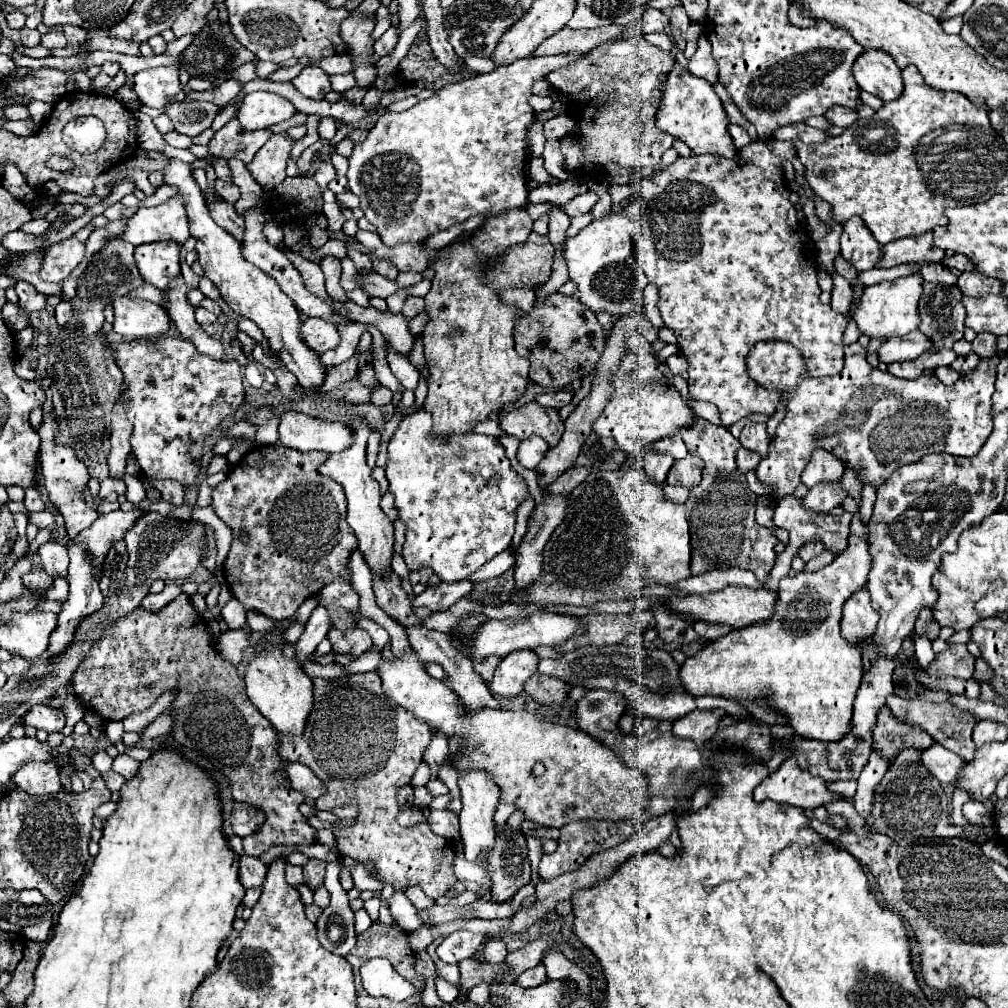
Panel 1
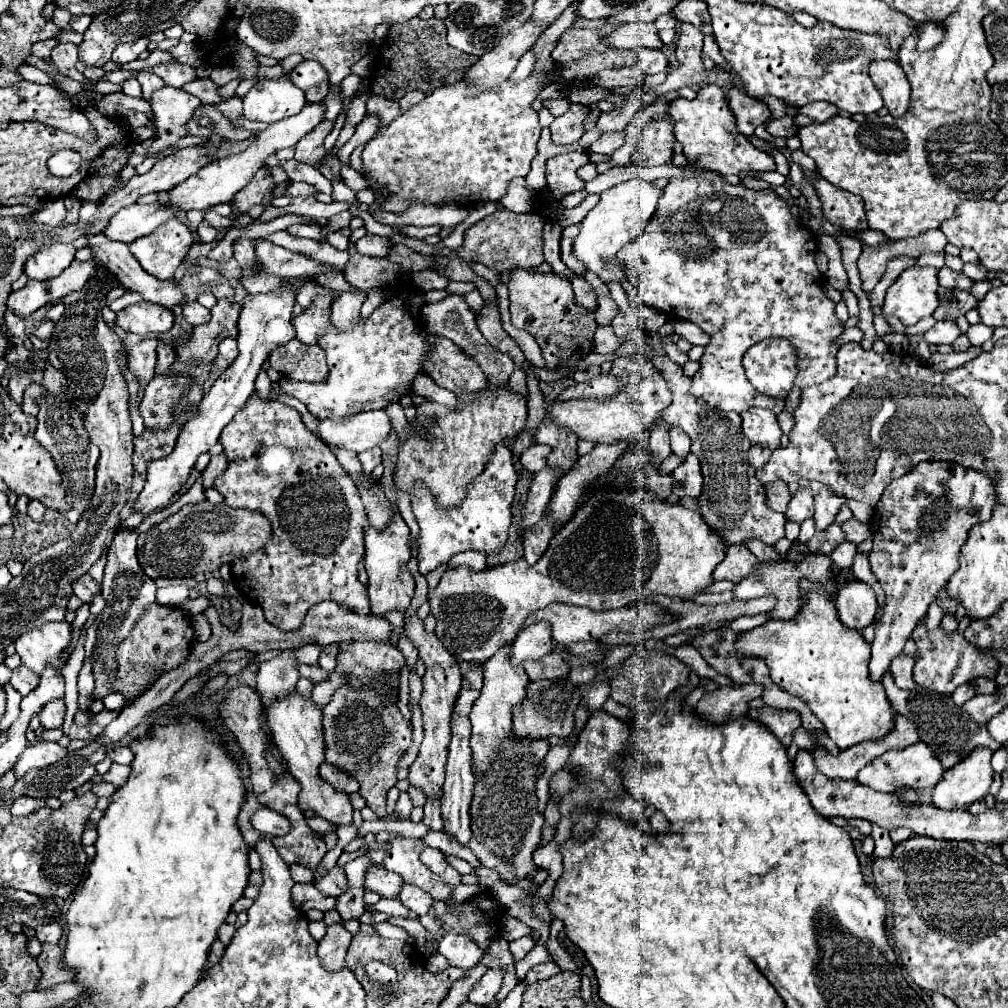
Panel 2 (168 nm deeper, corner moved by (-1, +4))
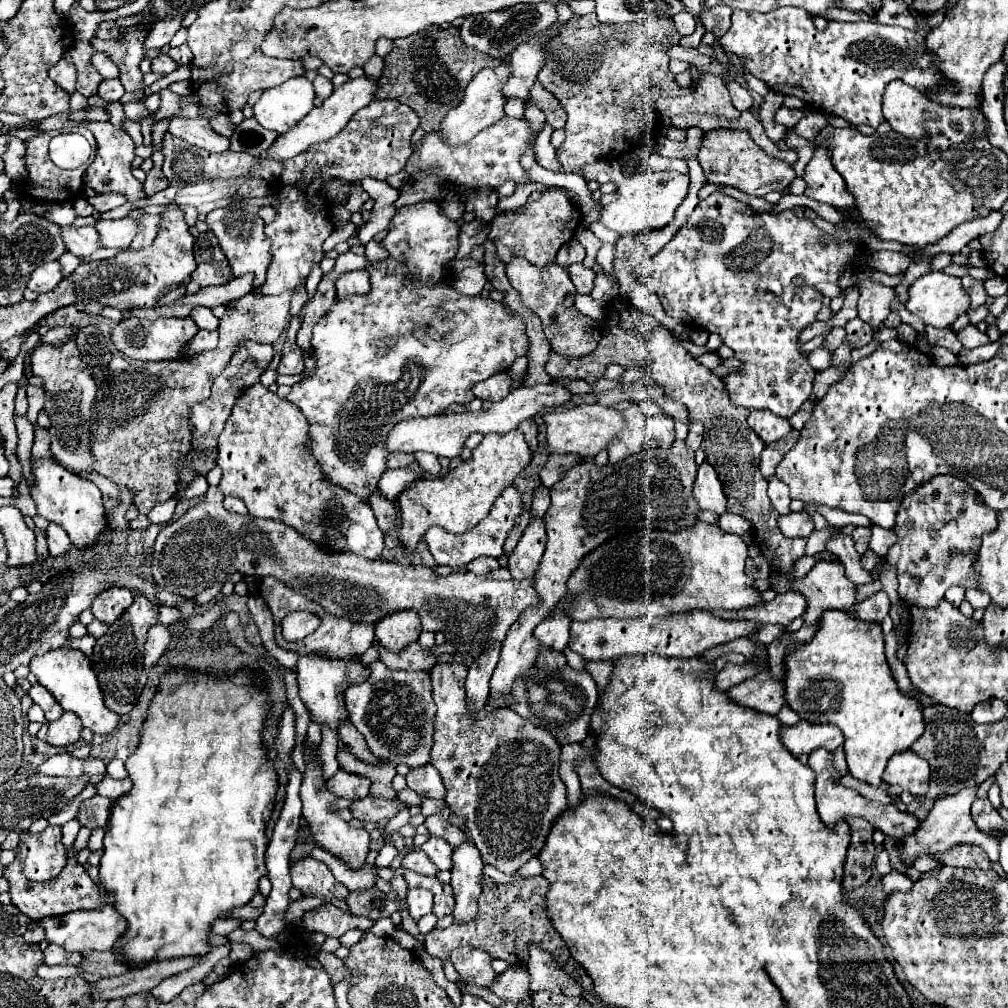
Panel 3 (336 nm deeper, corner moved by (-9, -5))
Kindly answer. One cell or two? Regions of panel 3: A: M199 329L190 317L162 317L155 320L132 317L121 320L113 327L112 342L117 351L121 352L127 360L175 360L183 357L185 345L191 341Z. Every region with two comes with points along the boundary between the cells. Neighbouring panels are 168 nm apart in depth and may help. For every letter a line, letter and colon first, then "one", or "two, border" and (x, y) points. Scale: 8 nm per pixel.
A: one

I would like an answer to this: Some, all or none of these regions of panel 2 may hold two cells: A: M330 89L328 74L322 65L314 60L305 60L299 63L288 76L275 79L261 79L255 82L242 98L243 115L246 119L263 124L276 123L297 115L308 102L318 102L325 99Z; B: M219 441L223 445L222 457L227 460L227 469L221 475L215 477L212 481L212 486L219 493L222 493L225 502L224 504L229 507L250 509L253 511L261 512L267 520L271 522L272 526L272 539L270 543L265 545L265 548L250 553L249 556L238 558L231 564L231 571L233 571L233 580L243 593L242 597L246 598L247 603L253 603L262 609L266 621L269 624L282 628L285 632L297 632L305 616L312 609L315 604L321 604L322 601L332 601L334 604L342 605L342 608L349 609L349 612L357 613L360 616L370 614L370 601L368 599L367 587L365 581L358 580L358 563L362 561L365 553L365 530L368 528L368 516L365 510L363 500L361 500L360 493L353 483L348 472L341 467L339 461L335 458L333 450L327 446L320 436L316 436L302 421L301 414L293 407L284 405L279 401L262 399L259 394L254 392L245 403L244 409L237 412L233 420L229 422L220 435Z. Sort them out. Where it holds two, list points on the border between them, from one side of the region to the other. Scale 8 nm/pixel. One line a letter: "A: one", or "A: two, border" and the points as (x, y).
A: two, border (287, 76), (302, 90), (304, 97), (308, 101)
B: one

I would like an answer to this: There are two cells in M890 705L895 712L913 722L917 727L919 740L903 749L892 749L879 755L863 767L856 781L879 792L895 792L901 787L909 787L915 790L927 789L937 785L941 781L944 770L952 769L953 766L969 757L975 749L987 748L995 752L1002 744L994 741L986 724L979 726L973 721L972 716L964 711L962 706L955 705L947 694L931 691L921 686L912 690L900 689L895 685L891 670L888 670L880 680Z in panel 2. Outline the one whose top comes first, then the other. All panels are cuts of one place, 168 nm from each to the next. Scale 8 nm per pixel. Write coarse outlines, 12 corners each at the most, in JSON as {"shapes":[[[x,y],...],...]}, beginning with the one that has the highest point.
{"shapes":[[[880,682],[944,770],[1002,746],[947,694]],[[923,741],[883,752],[856,781],[874,791],[921,790],[942,763]]]}

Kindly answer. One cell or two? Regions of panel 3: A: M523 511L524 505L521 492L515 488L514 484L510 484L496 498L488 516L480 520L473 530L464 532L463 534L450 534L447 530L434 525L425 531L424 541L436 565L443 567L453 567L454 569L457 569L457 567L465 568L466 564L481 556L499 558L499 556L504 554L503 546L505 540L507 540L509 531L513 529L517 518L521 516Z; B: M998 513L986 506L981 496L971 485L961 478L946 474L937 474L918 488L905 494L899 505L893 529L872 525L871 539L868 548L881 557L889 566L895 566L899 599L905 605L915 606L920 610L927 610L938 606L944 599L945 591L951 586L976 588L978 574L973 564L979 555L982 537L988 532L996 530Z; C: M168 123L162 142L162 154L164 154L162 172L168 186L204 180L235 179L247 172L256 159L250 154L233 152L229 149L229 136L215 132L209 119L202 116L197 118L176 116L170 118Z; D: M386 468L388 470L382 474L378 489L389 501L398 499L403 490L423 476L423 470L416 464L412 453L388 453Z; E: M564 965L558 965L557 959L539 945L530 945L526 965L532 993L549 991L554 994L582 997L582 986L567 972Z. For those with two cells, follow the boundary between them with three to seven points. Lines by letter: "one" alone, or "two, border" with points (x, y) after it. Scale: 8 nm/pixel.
A: one
B: two, border (892, 529), (895, 534), (895, 540), (888, 547), (884, 559)
C: two, border (166, 133), (168, 132), (210, 152), (228, 149)
D: two, border (415, 463), (413, 462), (405, 467), (388, 469)
E: one

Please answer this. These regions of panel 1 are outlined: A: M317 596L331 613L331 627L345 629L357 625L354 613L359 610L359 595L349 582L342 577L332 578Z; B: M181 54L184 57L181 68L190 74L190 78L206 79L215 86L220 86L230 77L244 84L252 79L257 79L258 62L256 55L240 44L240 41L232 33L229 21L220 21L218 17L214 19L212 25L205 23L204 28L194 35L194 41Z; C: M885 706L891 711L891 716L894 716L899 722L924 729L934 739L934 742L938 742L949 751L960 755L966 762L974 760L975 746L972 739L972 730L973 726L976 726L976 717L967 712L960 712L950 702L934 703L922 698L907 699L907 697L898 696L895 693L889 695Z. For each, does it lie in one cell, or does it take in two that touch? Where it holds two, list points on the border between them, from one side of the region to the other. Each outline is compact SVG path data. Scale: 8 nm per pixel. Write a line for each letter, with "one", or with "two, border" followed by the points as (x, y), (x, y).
A: one
B: two, border (256, 60), (242, 64), (230, 76)
C: one

